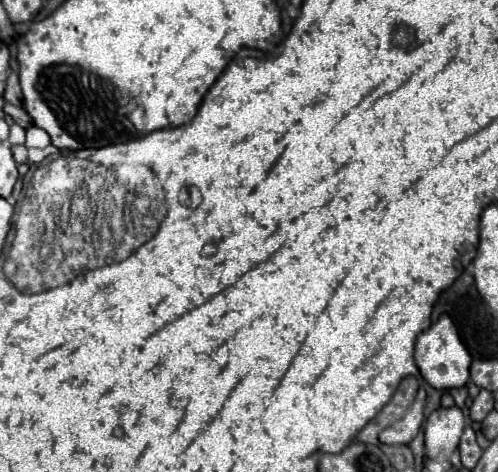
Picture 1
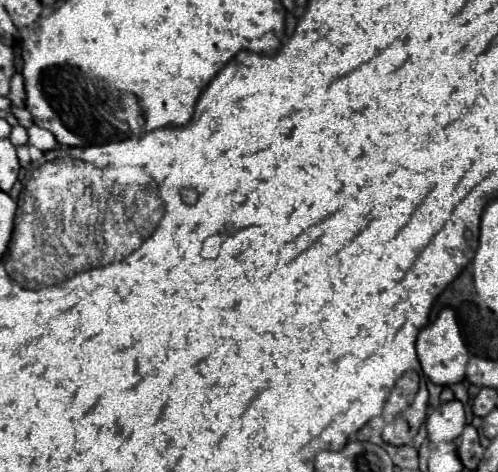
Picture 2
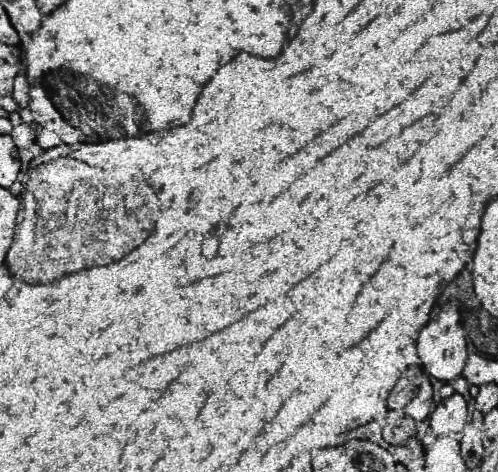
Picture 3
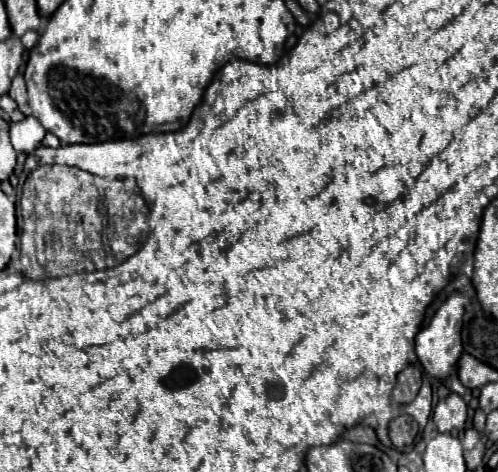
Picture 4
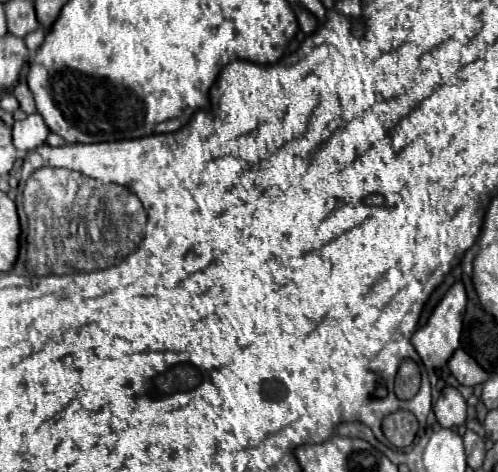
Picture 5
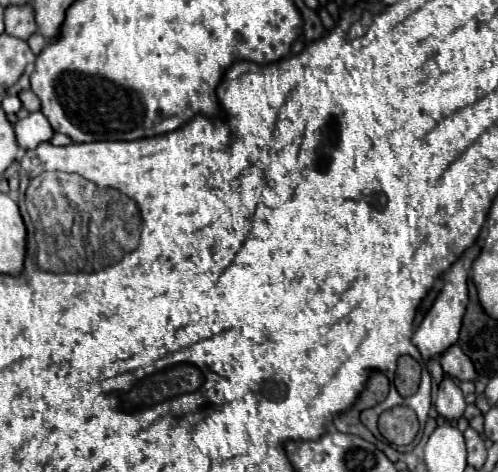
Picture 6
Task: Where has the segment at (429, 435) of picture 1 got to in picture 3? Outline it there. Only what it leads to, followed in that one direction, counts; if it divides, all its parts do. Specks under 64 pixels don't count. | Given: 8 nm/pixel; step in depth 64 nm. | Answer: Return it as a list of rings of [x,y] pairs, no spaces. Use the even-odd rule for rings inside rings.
[[[452,394],[446,402],[438,404],[430,416],[430,426],[434,434],[442,434],[442,436],[460,434],[466,426],[466,412],[468,412],[468,404],[464,396]]]

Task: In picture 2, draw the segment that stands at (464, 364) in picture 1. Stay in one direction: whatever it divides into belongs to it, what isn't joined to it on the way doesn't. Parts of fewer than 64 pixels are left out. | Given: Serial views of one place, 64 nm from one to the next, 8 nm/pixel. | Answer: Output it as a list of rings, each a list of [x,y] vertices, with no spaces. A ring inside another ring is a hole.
[[[442,310],[434,322],[428,324],[420,334],[418,334],[418,360],[422,364],[422,372],[440,386],[452,386],[458,384],[466,378],[466,368],[470,362],[470,352],[466,350],[456,316],[452,310]]]

